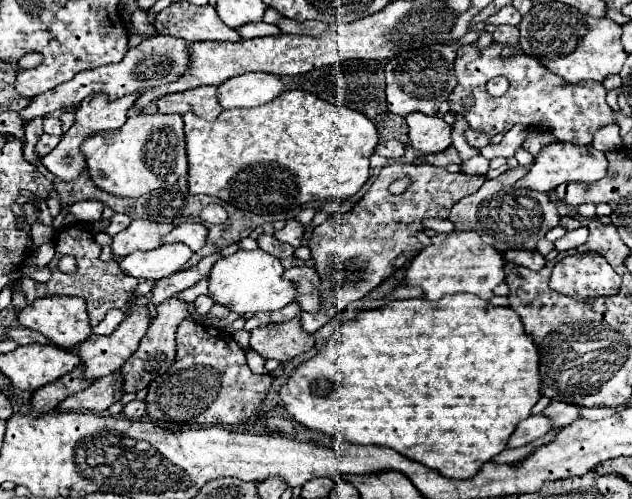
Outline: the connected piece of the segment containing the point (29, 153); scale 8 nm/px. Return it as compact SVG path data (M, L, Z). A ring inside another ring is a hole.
M35 118L31 120L29 124L25 124L25 160L31 162L31 164L37 164L39 162L39 156L35 154L35 142L39 140L39 136L43 134L43 128L41 128L41 118Z

